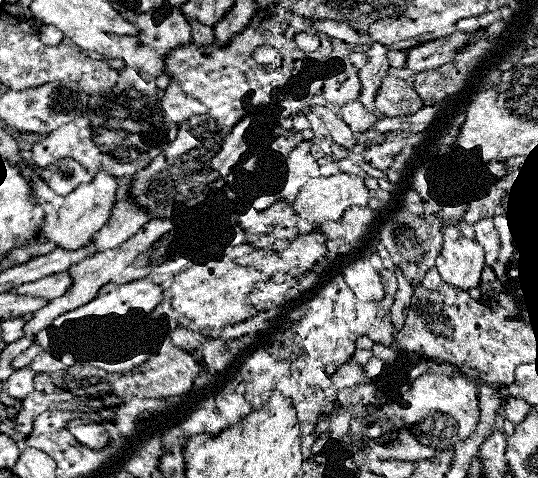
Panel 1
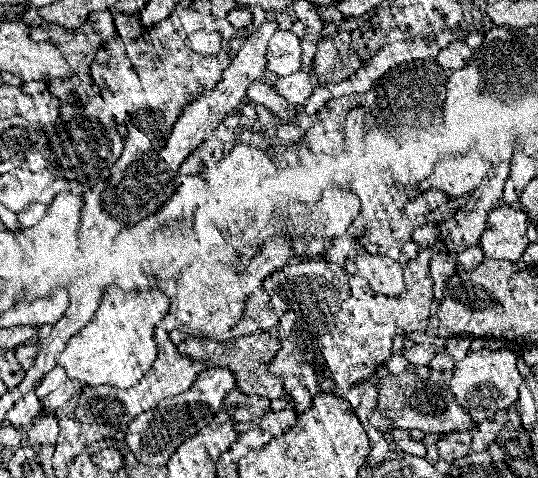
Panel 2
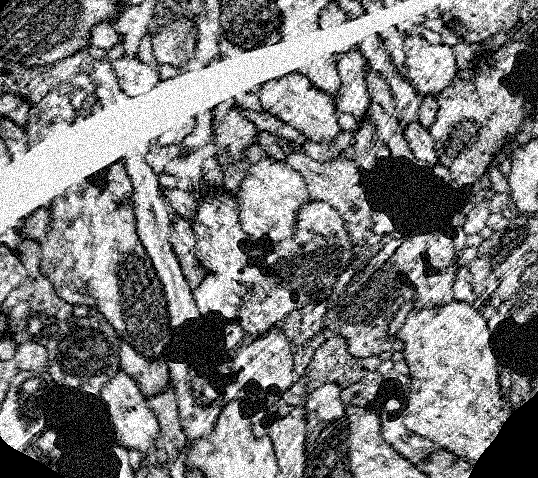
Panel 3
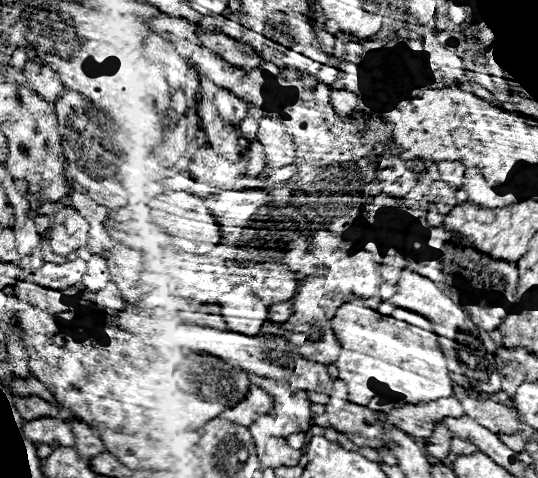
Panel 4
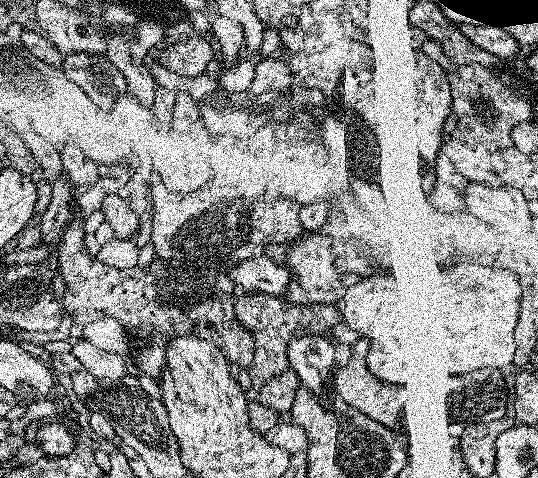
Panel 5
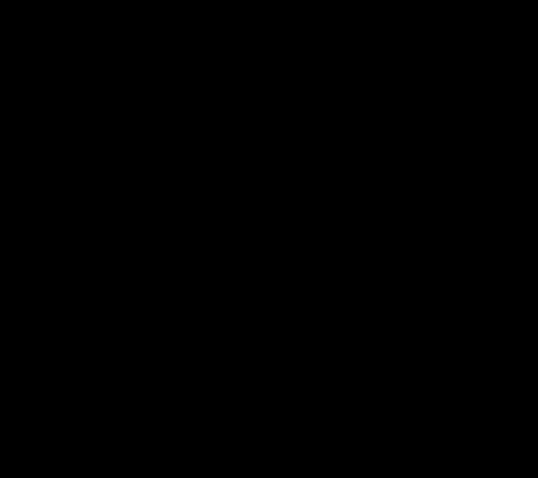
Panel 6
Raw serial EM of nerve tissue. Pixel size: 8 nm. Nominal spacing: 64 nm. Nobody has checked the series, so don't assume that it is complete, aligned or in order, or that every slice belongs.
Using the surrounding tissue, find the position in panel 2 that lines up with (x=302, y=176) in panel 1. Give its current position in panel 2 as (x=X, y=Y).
(x=252, y=175)

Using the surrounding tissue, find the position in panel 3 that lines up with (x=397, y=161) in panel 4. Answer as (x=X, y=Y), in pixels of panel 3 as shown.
(x=383, y=329)

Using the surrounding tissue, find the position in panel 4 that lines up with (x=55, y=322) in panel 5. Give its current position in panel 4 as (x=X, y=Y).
(x=315, y=69)

